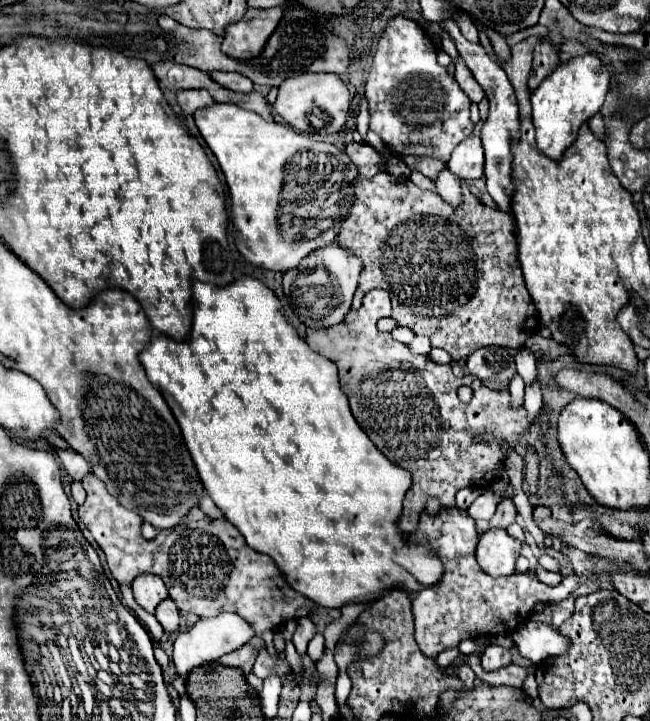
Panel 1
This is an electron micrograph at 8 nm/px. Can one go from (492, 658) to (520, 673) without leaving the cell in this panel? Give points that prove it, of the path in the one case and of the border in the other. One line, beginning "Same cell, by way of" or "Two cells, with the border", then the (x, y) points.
Two cells, with the border (480, 659), (481, 666), (487, 672), (492, 672), (501, 668), (506, 668), (507, 666), (510, 666), (512, 663)

